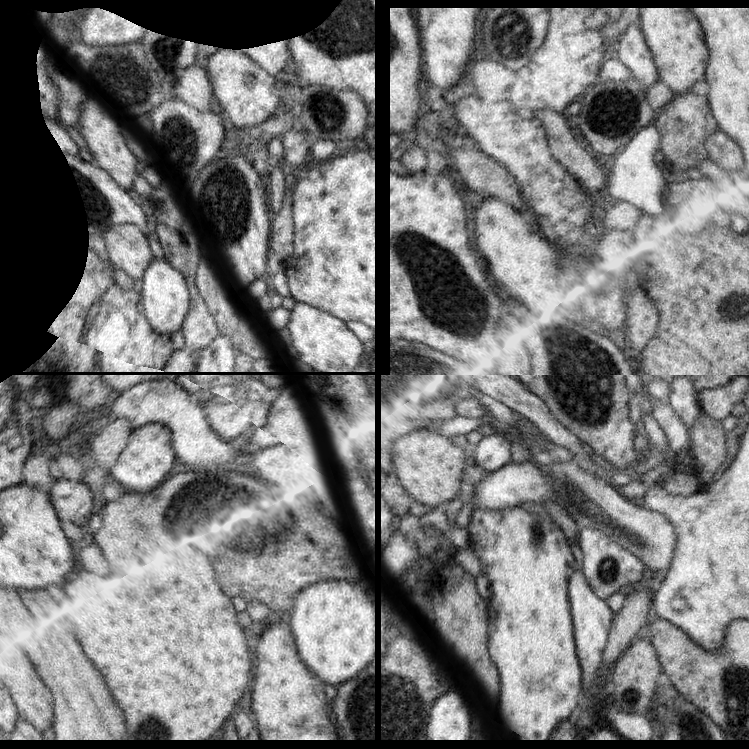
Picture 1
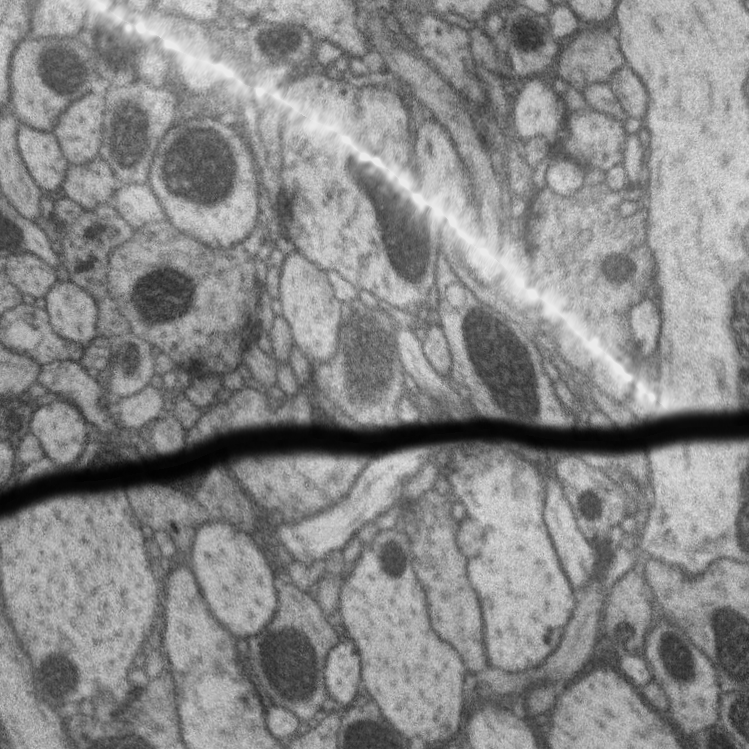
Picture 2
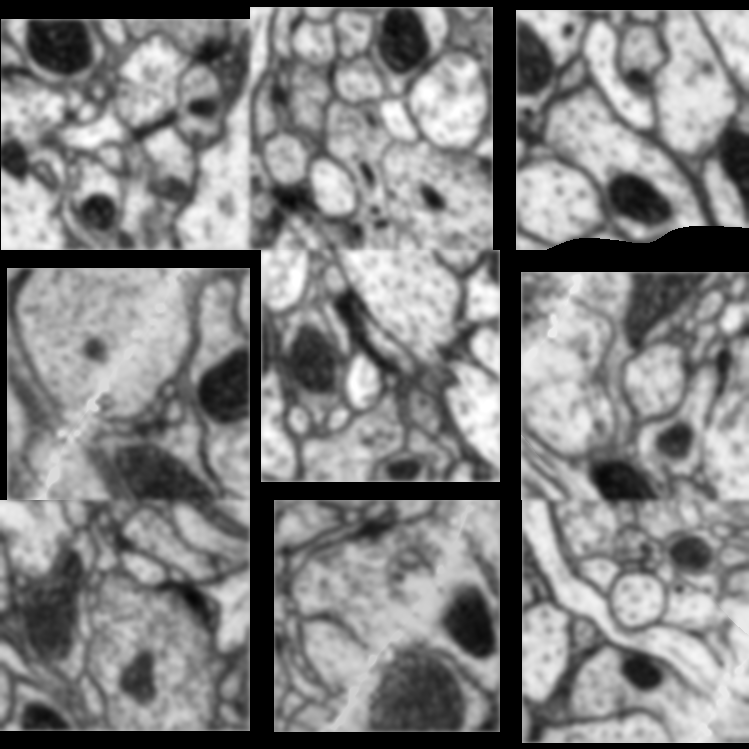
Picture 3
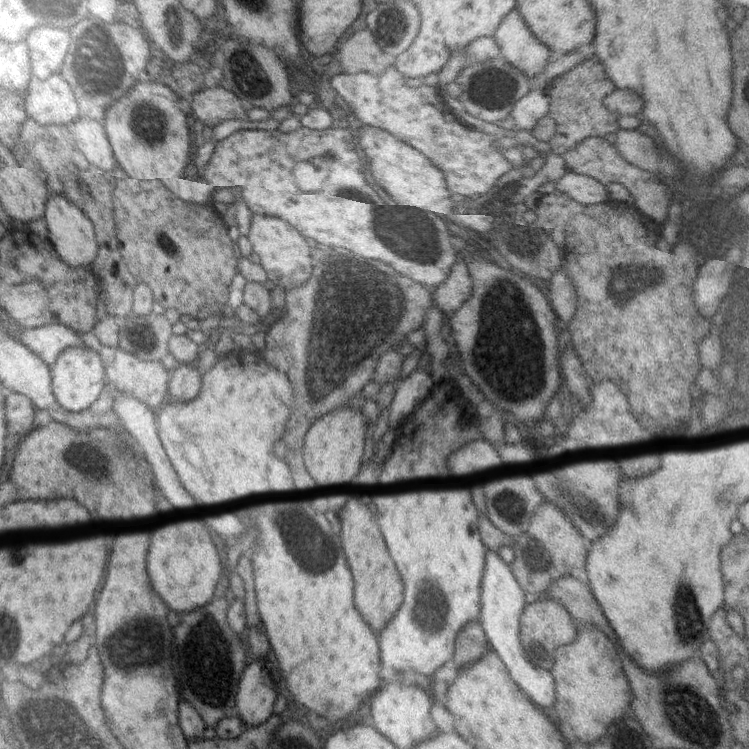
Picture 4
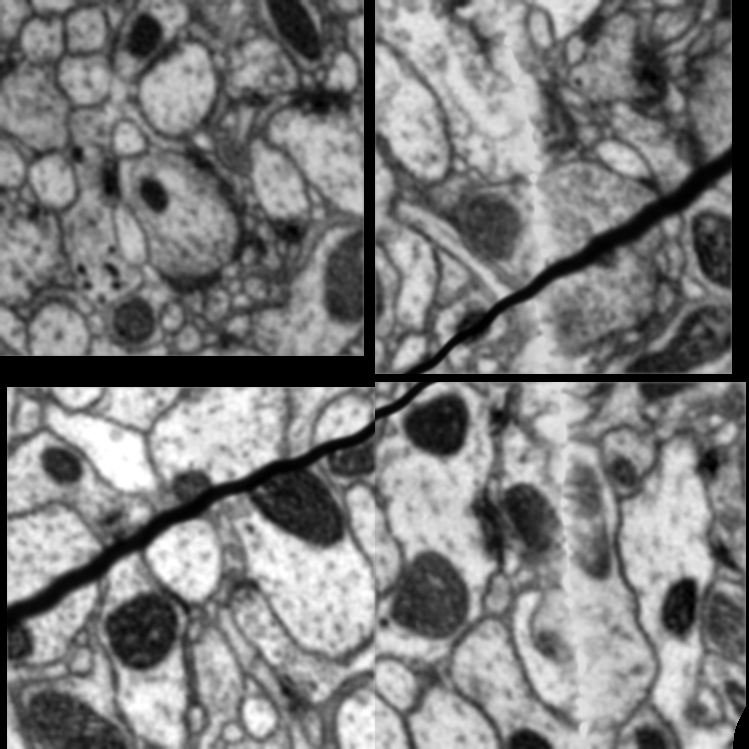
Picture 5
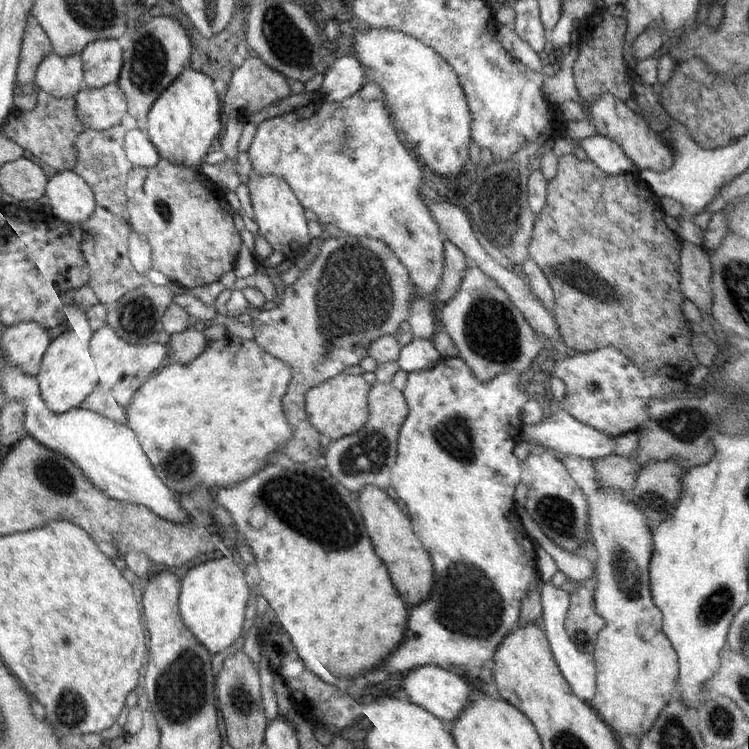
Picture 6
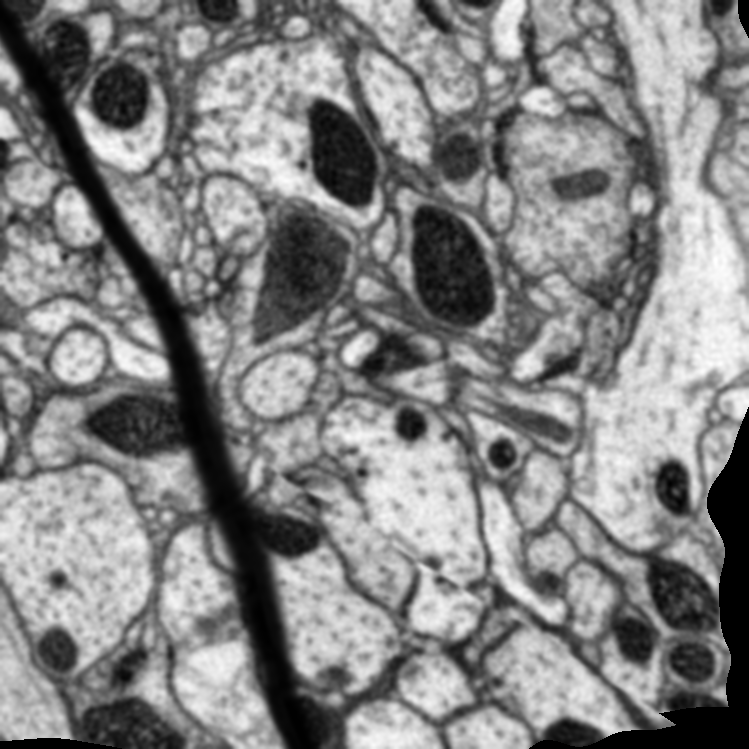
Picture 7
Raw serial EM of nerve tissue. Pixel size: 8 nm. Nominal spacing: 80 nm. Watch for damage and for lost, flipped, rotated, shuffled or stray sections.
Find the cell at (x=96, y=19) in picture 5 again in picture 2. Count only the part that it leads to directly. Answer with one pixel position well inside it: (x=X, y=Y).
(x=79, y=132)

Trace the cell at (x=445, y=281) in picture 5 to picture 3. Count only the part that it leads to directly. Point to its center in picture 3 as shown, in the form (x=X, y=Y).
(x=0, y=709)

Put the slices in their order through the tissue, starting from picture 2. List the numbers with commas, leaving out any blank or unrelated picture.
2, 1, 7, 4, 3, 6, 5

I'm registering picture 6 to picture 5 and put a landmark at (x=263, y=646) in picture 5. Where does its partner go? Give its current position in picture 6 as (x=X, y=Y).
(x=282, y=681)

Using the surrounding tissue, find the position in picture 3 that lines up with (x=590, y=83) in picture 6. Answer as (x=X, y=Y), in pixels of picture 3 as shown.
(x=130, y=500)

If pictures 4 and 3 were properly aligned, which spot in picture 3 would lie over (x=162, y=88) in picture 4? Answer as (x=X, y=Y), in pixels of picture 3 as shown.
(x=460, y=56)

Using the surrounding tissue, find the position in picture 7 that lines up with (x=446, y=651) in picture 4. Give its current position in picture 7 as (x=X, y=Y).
(x=472, y=616)

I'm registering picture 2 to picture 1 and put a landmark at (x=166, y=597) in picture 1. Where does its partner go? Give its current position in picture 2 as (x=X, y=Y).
(x=83, y=502)

